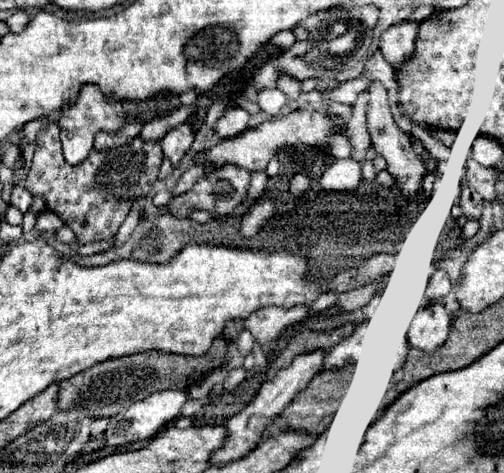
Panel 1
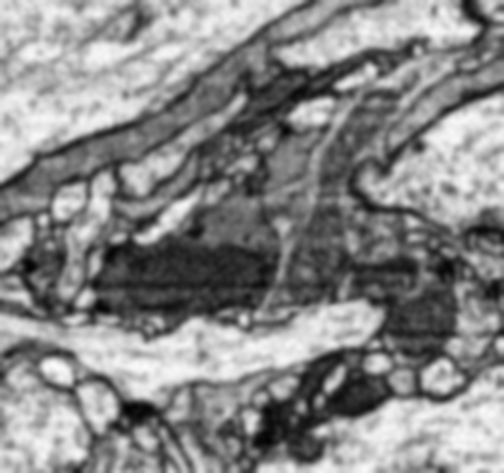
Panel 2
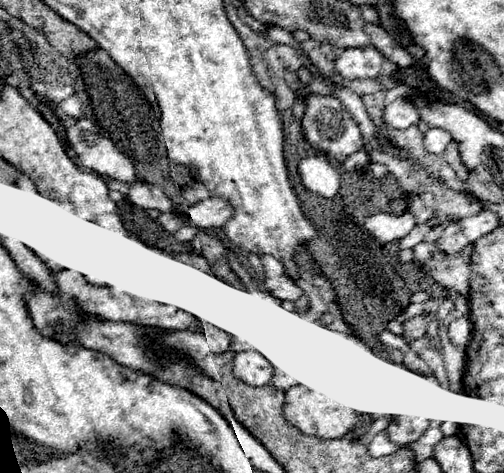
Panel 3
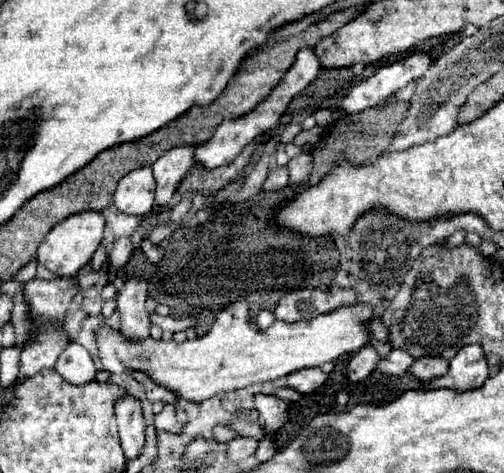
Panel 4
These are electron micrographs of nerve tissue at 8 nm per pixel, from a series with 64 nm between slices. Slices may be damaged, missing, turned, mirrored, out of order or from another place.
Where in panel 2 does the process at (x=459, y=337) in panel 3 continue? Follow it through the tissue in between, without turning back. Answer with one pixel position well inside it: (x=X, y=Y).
(x=54, y=368)

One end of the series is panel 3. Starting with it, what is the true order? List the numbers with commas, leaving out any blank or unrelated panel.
3, 1, 4, 2

